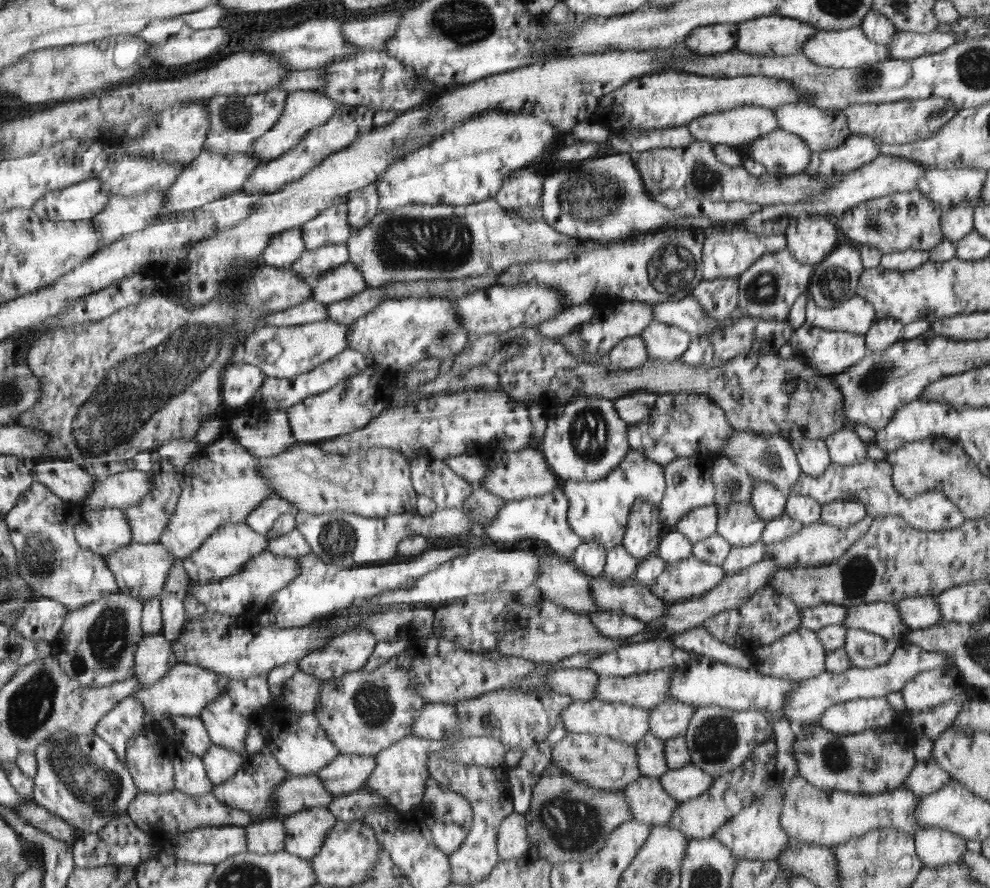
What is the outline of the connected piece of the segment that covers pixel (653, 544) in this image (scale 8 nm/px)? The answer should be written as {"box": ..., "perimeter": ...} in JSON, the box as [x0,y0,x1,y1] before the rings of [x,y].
{"box":[623,501,672,562],"perimeter":[[[644,501],[632,506],[627,524],[623,545],[638,562],[656,554],[663,536],[672,531],[663,521],[659,507]]]}

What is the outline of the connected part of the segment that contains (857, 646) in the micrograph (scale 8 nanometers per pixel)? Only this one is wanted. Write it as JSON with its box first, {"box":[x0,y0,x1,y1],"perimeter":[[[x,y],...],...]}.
{"box":[843,627,899,668],"perimeter":[[[852,627],[847,629],[843,649],[852,660],[852,667],[874,668],[886,664],[899,645],[899,641]]]}

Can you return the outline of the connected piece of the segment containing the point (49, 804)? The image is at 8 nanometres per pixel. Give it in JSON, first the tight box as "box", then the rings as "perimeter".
{"box":[31,732,139,834],"perimeter":[[[56,732],[35,751],[37,772],[31,801],[64,819],[84,833],[96,834],[116,815],[127,813],[139,795],[130,770],[119,760],[115,748],[97,734]]]}

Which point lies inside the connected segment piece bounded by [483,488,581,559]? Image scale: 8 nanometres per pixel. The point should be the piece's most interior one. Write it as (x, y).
(544, 517)

